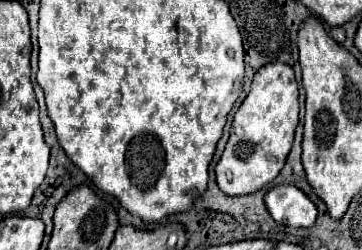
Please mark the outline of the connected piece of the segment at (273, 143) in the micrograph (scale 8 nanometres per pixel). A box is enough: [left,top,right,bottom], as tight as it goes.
[215,63,299,195]

